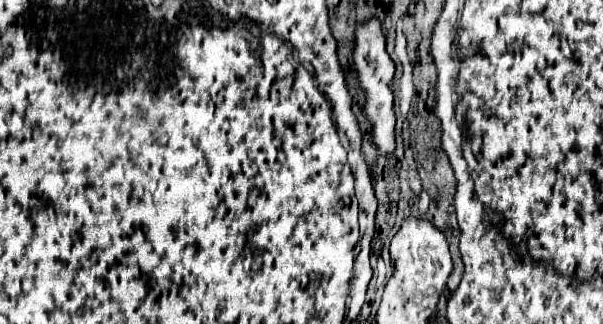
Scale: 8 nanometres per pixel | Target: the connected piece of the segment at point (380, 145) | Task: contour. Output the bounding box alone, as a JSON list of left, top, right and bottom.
[353,20,395,156]

